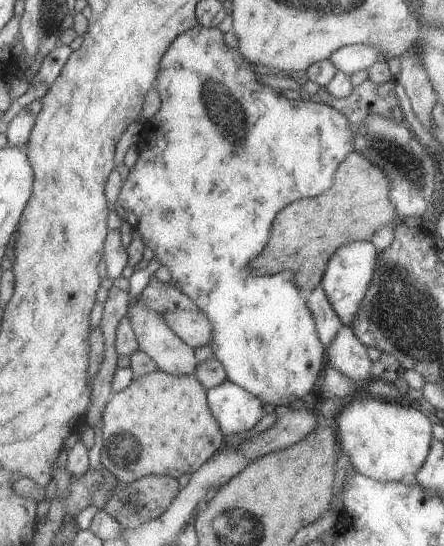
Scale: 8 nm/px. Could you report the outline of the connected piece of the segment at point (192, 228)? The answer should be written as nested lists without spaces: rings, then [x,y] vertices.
[[[200,23],[195,29],[189,30],[175,40],[163,58],[161,73],[158,77],[159,85],[156,85],[157,89],[161,91],[161,97],[163,97],[163,107],[153,121],[144,125],[144,129],[139,135],[138,142],[142,149],[141,159],[125,178],[117,204],[124,207],[125,210],[133,211],[138,216],[135,232],[140,235],[145,247],[153,250],[155,255],[160,258],[162,265],[167,266],[172,272],[171,283],[190,295],[200,309],[211,317],[211,321],[215,325],[213,346],[217,351],[218,358],[225,364],[230,380],[244,387],[247,391],[255,393],[257,397],[261,397],[261,401],[265,405],[273,405],[278,408],[290,406],[291,403],[301,399],[310,399],[313,389],[317,387],[317,383],[321,379],[323,369],[327,367],[328,348],[322,341],[318,321],[308,302],[308,294],[298,283],[295,283],[295,271],[286,271],[274,276],[253,275],[251,263],[271,243],[271,237],[275,231],[275,219],[280,212],[296,201],[327,193],[335,185],[341,164],[357,150],[357,146],[356,134],[350,117],[323,101],[316,103],[312,100],[304,101],[302,98],[293,100],[285,97],[281,93],[281,89],[264,85],[260,79],[261,74],[255,73],[254,66],[257,65],[245,57],[241,48],[229,45],[226,34],[219,28],[208,28]]]

